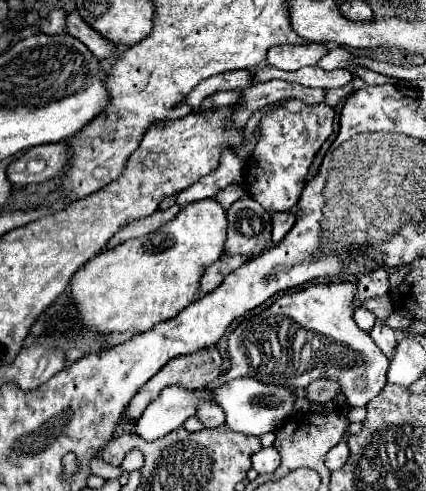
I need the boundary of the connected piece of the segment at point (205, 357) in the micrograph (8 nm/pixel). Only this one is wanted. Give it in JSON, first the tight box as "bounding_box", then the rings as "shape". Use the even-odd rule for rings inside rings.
{"bounding_box":[125,348,221,422],"shape":[[[215,348],[173,358],[133,396],[133,400],[125,410],[125,416],[129,422],[137,420],[141,412],[147,408],[147,404],[153,402],[159,396],[159,392],[169,384],[183,384],[185,388],[203,388],[211,384],[219,374],[221,374],[221,356]]]}

